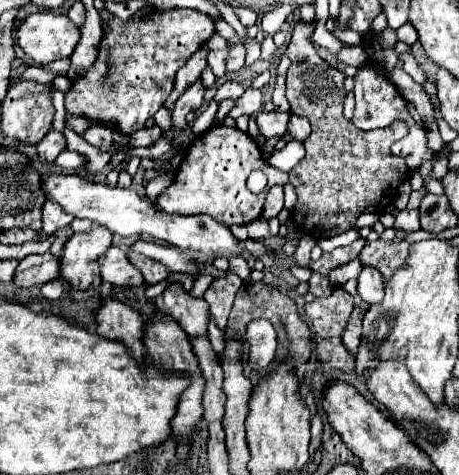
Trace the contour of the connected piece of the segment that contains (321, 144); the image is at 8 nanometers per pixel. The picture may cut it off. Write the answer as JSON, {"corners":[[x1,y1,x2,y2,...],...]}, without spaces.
{"corners":[[298,22,284,54,292,60,286,74,290,112,306,116,312,124,312,136,304,140,306,156,290,170,290,184,298,194,292,222,298,232,318,240,346,232,362,212,378,212,394,202,396,188,406,178,408,168,402,158,390,154,390,146,404,138,408,128,404,122,394,122,390,128,364,132,346,120,342,114,346,76,318,56,311,36,312,24]]}

